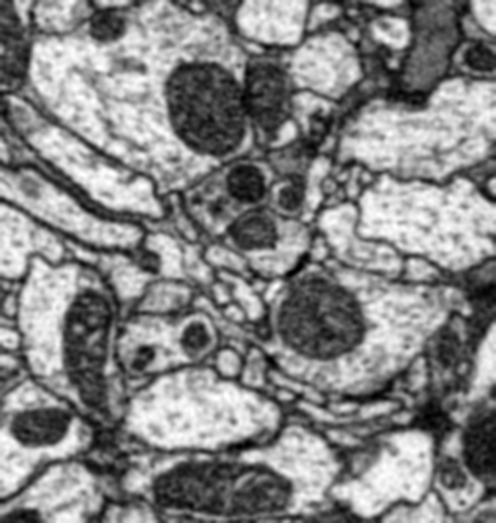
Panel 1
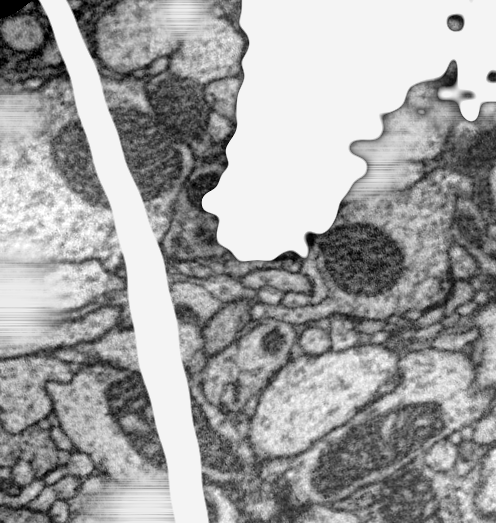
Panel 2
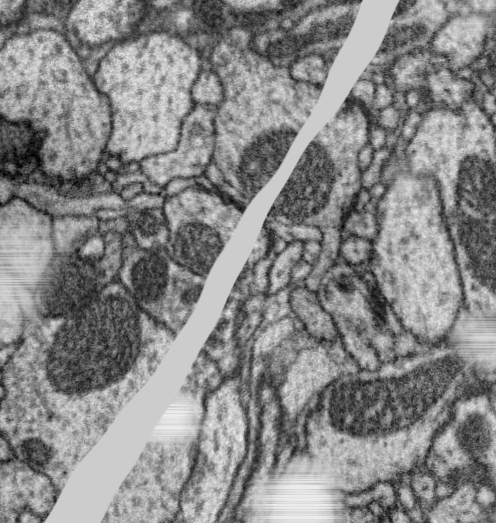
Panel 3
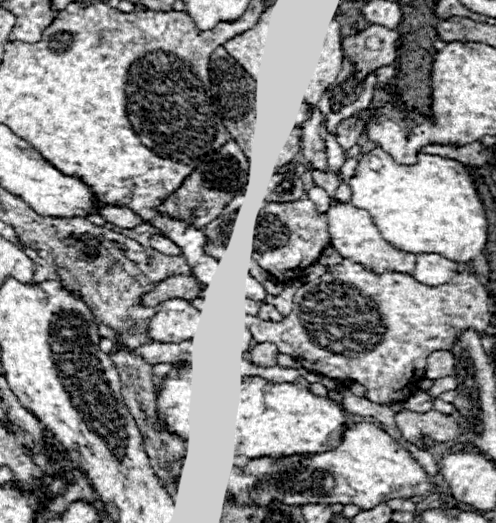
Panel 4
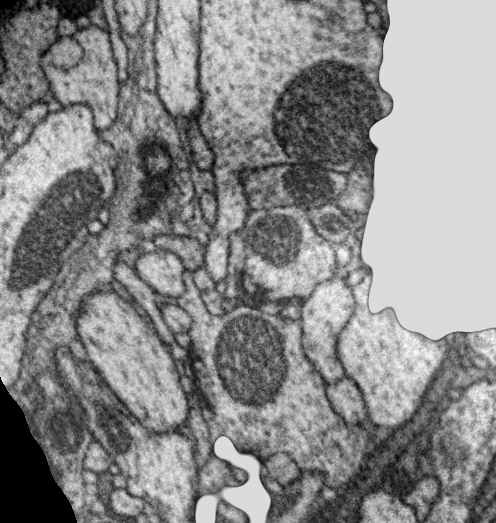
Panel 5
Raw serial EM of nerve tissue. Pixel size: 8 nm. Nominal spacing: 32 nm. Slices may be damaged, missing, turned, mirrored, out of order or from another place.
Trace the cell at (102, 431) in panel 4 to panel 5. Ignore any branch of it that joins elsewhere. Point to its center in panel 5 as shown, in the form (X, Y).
(48, 190)

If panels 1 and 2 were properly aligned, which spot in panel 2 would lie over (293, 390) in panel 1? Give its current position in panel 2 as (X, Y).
(384, 328)

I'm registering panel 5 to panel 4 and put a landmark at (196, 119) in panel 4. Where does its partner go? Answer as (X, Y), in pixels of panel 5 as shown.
(336, 140)

